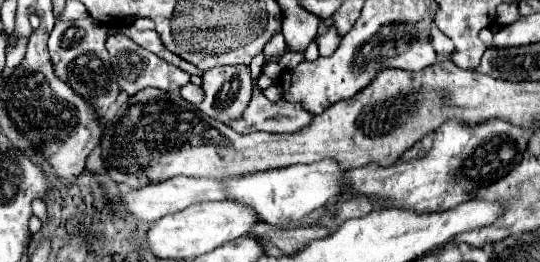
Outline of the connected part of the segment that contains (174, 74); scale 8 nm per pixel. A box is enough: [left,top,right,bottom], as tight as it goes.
[107,34,191,96]

